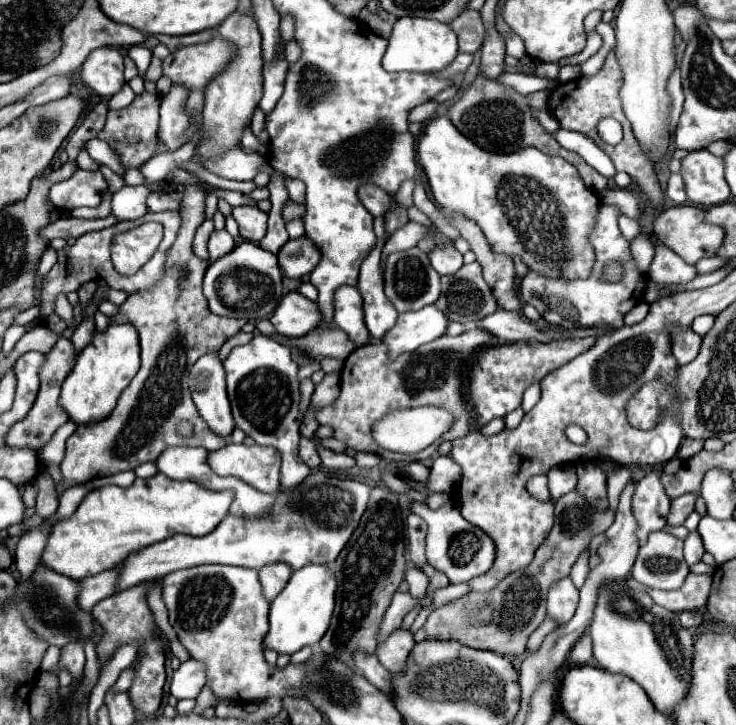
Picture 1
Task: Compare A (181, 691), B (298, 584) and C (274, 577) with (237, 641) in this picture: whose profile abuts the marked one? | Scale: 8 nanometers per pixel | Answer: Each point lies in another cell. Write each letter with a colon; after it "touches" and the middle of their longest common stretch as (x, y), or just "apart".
A: touches (203, 669)
B: touches (267, 627)
C: touches (261, 587)

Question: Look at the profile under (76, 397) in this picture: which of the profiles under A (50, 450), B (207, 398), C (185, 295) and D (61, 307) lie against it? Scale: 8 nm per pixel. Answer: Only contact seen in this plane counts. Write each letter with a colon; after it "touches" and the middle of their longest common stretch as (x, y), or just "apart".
A: touches (74, 421)
B: apart
C: touches (130, 379)
D: apart

